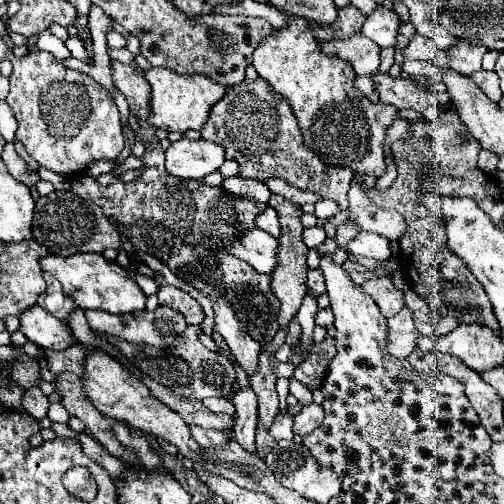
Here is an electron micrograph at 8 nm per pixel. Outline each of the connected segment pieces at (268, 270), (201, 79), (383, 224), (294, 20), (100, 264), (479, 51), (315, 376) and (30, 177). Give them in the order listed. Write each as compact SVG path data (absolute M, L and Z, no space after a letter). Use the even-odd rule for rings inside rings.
M247 229L239 239L221 241L221 245L225 245L233 257L247 261L257 273L271 275L277 267L279 241L261 229Z
M151 67L149 71L145 71L145 77L153 89L149 123L159 129L165 129L165 131L183 133L187 129L201 129L209 117L211 105L215 105L227 91L225 85L217 85L215 81L209 81L205 75L185 77L185 75L173 73L171 69Z
M351 183L349 189L349 217L347 221L358 226L360 231L381 233L391 243L399 243L401 235L405 235L407 225L405 219L397 211L379 209L377 205L371 205L369 197L363 193L363 189L357 183Z
M349 5L339 9L335 25L321 27L301 17L291 17L287 29L275 29L253 53L253 67L275 93L287 99L299 123L303 141L315 155L333 167L351 167L379 179L385 173L383 139L387 127L397 119L397 109L385 103L371 103L355 89L353 67L339 57L327 57L319 49L319 39L345 39L361 31L367 15Z
M77 253L71 257L47 255L41 261L41 269L51 273L63 285L67 297L75 301L81 309L103 309L107 313L133 313L145 309L145 293L131 281L129 271L119 267L115 261L105 259L99 253Z
M459 41L459 45L449 49L449 63L455 71L459 71L463 75L471 75L481 69L481 59L485 53L487 53L487 49L481 43Z
M325 337L323 343L313 343L303 363L295 369L293 379L303 383L307 389L319 389L325 379L325 369L335 357L335 339Z
M7 143L7 145L5 145L5 149L3 149L3 153L1 153L1 159L3 159L7 171L9 171L19 183L23 183L23 185L27 185L27 187L33 187L33 185L39 181L37 171L31 171L31 169L25 165L25 161L15 153L13 143Z

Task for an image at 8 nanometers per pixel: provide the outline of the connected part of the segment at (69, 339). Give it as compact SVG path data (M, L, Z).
M39 305L27 309L19 319L23 335L43 349L67 349L75 345L75 337L67 323L59 321Z

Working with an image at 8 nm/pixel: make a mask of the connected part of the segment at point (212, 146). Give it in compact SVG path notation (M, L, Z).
M179 139L171 143L165 151L167 171L183 179L203 179L205 175L217 171L225 161L225 149L215 141L191 141Z

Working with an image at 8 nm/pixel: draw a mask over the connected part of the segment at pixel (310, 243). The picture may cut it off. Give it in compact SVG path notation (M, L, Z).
M309 227L309 229L303 229L303 241L309 249L315 249L317 245L321 245L325 241L325 231L321 227Z

